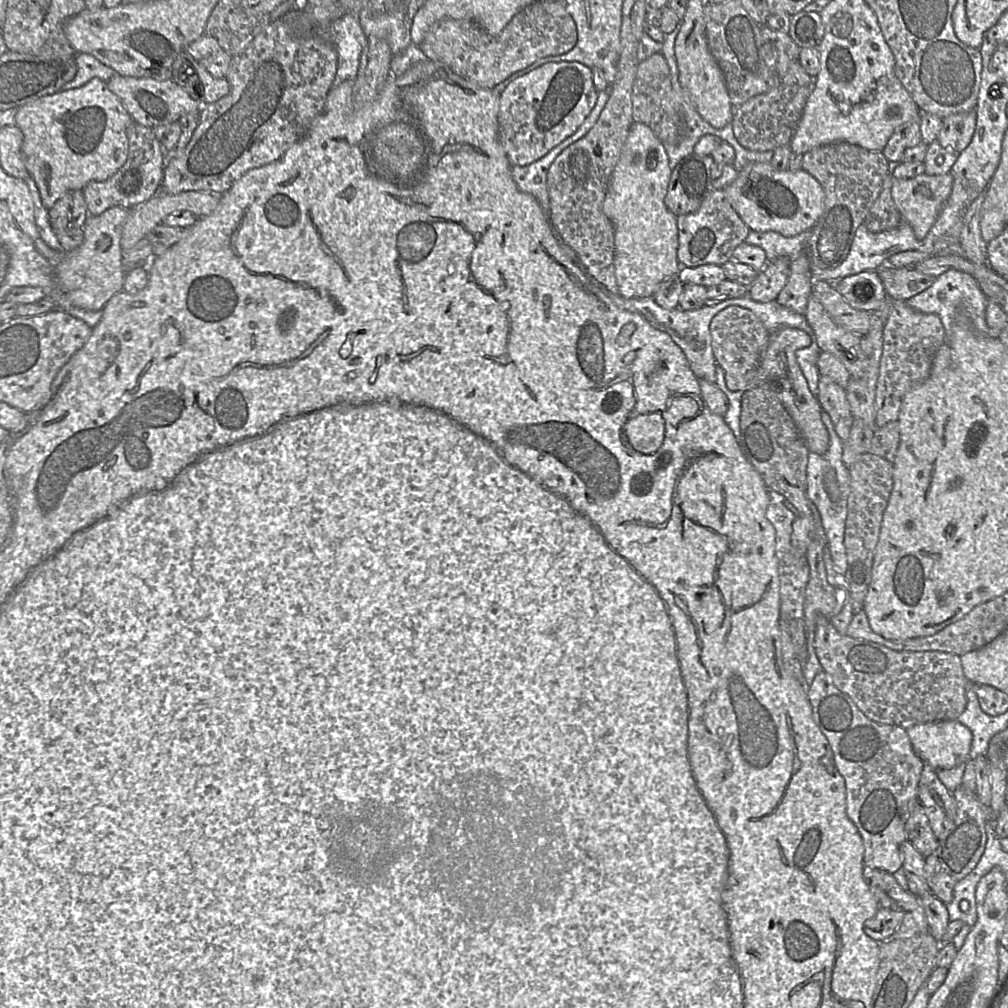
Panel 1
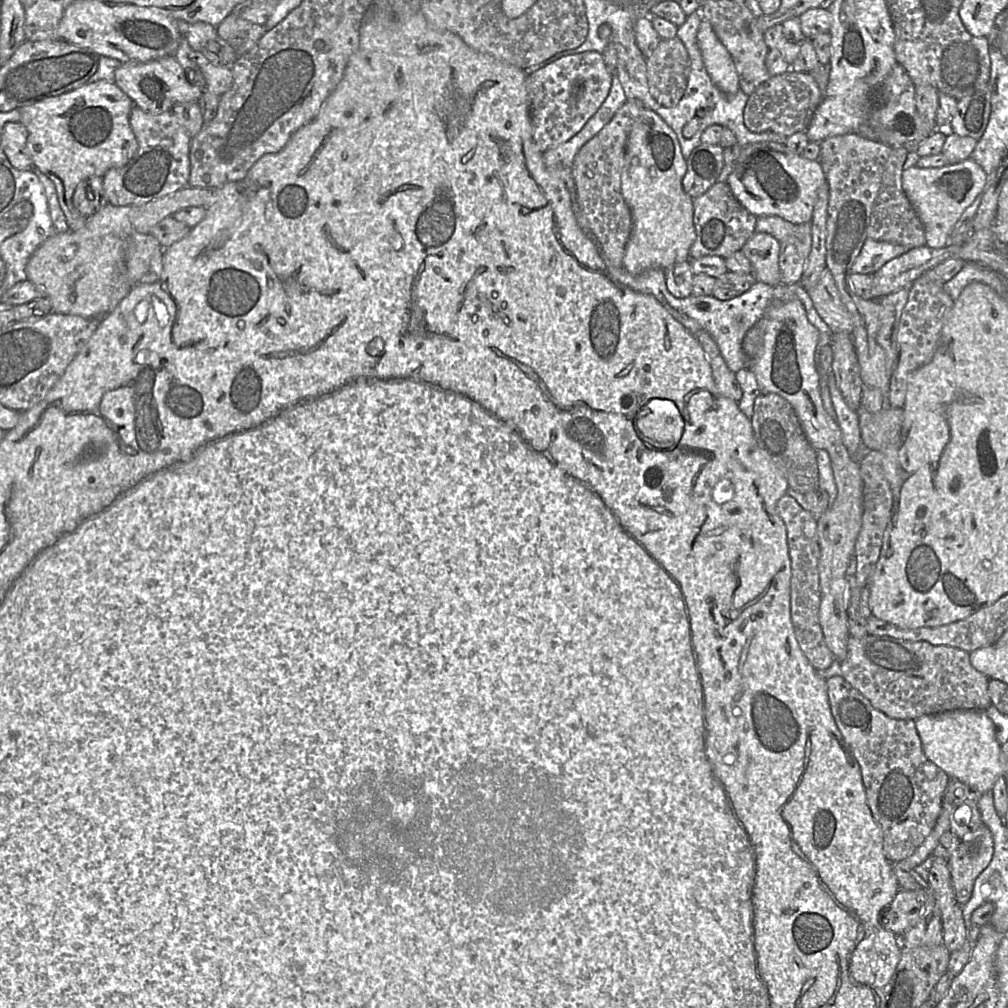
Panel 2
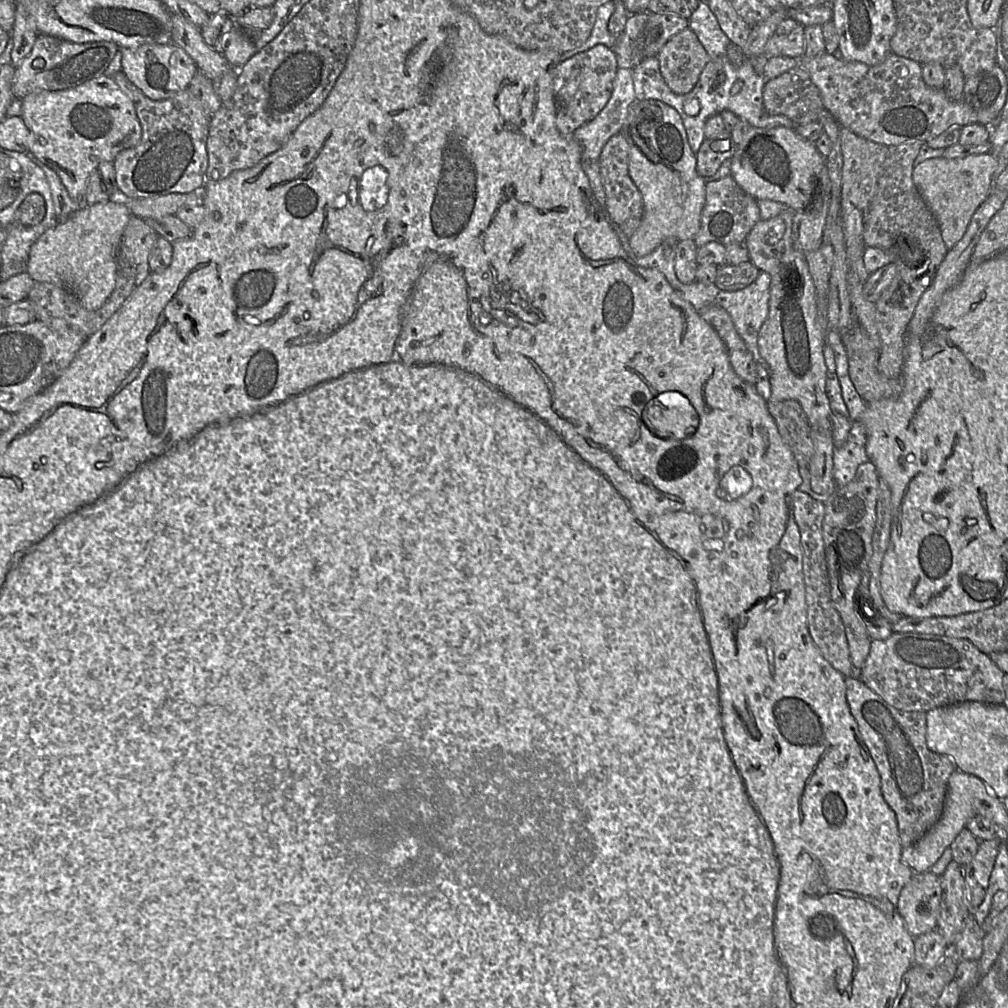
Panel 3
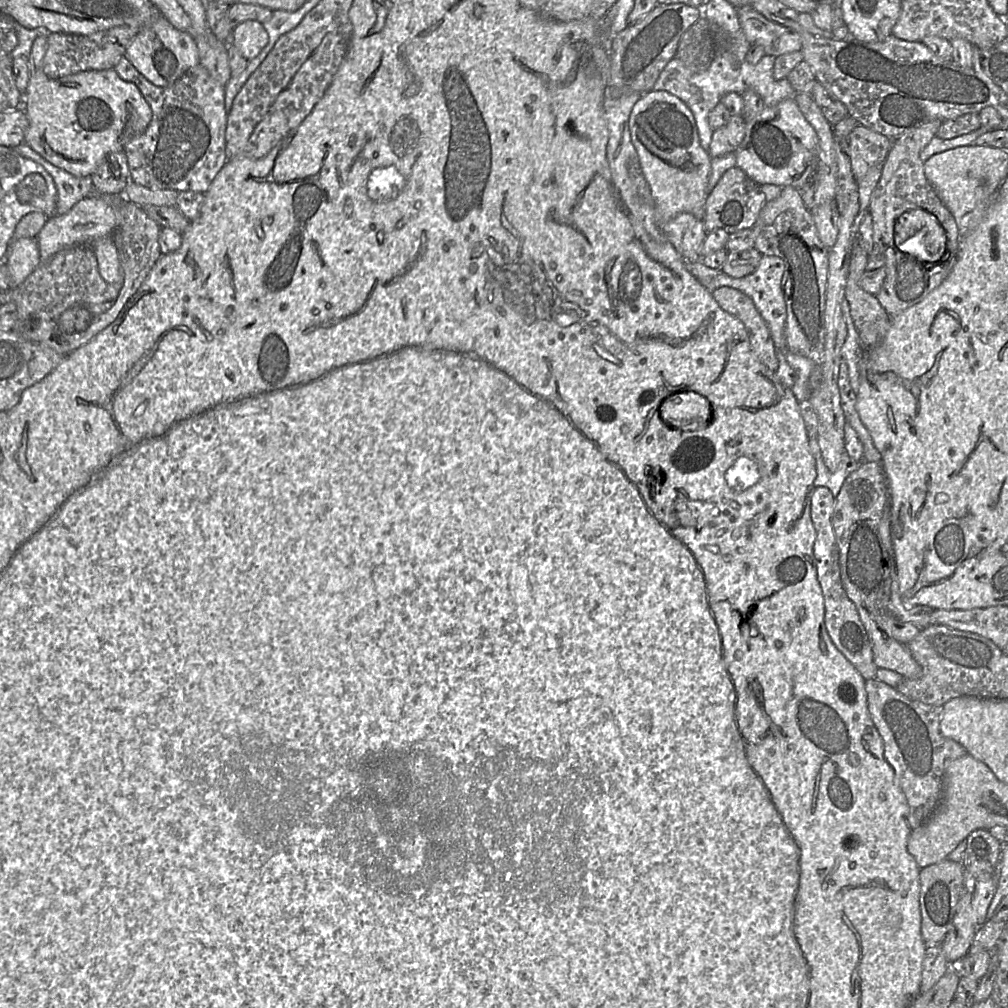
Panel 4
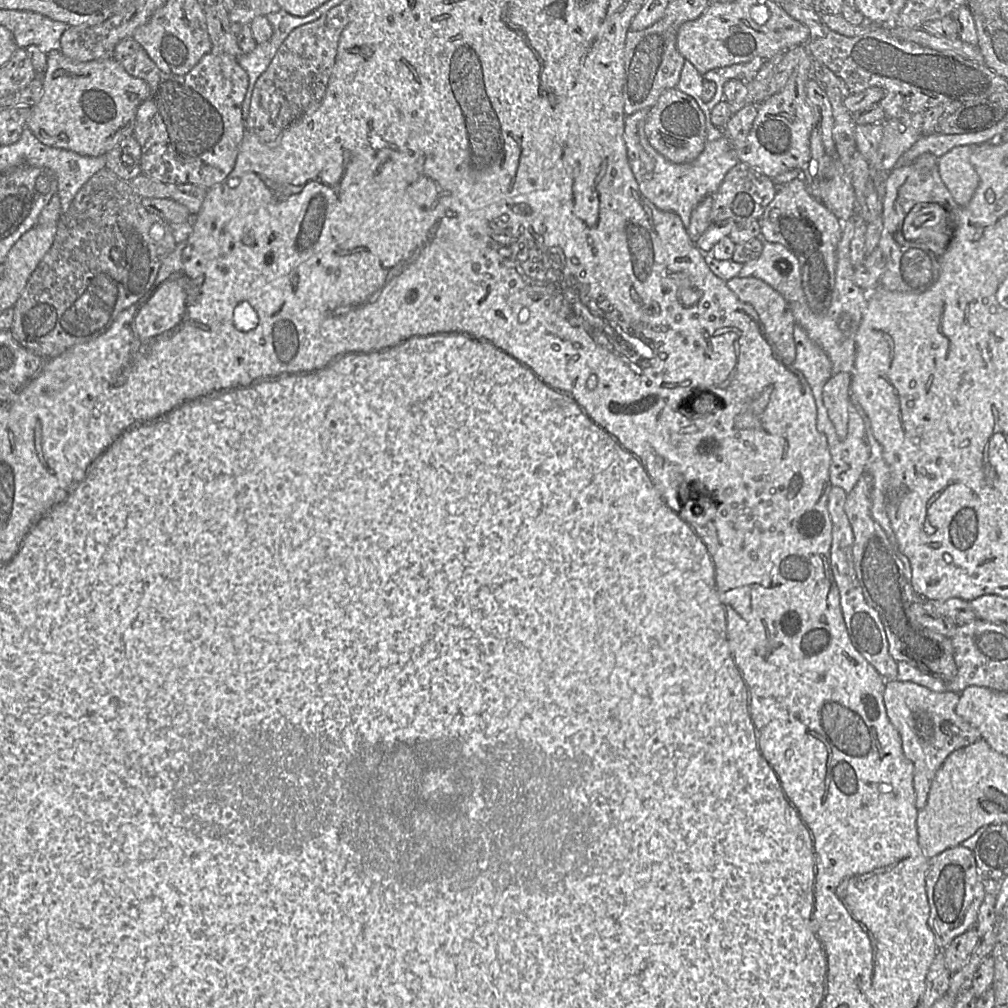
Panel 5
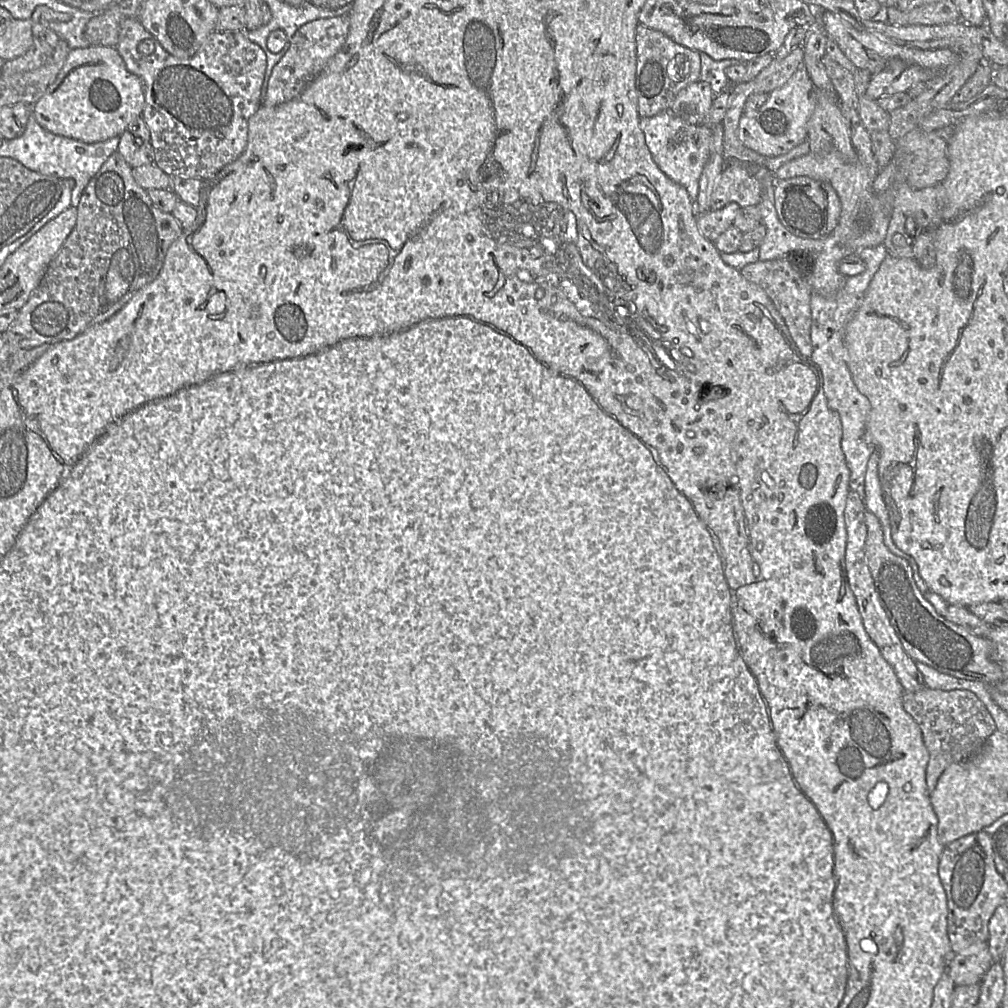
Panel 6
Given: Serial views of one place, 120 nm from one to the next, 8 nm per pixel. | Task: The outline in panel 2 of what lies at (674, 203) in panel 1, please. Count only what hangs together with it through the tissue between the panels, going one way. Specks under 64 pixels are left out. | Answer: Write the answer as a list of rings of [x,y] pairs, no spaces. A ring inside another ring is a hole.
[[[700,143],[686,158],[686,164],[682,186],[695,199],[717,182],[724,166],[724,148],[719,144]]]

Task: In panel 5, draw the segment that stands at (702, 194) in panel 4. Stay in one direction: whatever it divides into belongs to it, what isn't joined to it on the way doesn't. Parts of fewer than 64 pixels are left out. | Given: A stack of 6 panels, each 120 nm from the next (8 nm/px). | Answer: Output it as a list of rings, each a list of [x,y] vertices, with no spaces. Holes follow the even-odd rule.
[[[677,88],[668,89],[649,109],[644,132],[649,144],[668,161],[676,164],[688,163],[695,160],[705,147],[705,115],[691,96]]]

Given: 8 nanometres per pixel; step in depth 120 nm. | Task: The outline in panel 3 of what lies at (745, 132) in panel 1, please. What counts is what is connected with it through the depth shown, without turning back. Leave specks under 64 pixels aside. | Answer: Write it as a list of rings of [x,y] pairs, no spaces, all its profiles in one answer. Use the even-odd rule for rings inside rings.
[[[799,64],[767,80],[763,89],[763,103],[769,114],[783,115],[796,125],[819,119],[824,107],[820,89]]]

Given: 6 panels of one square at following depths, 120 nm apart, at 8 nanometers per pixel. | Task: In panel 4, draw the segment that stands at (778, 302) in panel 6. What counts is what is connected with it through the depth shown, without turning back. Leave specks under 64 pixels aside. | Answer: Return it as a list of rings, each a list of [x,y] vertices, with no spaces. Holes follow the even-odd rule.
[[[720,287],[710,292],[721,309],[743,322],[750,333],[751,342],[756,342],[758,349],[764,349],[778,363],[776,358],[777,347],[773,342],[766,322],[752,299],[730,287]]]

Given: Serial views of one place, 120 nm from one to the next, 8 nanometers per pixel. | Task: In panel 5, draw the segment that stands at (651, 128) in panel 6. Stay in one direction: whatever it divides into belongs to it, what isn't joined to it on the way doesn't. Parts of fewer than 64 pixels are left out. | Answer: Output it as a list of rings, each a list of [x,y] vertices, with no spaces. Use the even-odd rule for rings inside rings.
[[[640,110],[625,117],[623,137],[628,161],[641,193],[660,210],[676,213],[687,228],[693,209],[705,197],[715,194],[727,172],[739,159],[733,144],[721,137],[706,141],[703,151],[691,162],[676,164],[668,161],[649,144],[645,136],[648,111]]]

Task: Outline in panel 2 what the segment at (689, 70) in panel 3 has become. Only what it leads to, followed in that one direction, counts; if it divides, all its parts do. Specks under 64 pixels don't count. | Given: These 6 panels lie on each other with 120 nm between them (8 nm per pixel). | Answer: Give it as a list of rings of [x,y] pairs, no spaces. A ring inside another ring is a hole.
[[[674,37],[661,40],[646,59],[650,94],[663,107],[678,104],[687,87],[689,54],[684,43]]]

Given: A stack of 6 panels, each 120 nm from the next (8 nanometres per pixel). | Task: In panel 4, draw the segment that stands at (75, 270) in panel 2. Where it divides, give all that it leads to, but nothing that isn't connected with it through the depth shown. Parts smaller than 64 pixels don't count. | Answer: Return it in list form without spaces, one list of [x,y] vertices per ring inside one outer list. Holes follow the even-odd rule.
[[[120,194],[90,195],[76,203],[68,213],[48,218],[45,226],[36,237],[40,263],[47,261],[66,248],[86,245],[95,253],[99,274],[103,280],[108,284],[120,281],[120,261],[112,233],[117,227],[117,207],[122,205],[121,198]]]

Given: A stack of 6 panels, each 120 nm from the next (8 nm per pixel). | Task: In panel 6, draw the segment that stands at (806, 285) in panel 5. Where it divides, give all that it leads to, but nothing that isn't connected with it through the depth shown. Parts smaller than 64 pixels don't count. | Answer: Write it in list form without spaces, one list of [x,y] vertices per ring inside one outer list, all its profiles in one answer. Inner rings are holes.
[[[807,176],[779,180],[774,192],[777,216],[793,235],[804,239],[821,240],[832,234],[841,215],[841,202],[832,185]]]

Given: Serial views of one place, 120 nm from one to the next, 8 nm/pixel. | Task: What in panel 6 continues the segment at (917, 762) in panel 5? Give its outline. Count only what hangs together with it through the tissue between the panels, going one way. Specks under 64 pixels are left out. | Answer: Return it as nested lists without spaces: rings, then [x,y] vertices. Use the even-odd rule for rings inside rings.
[[[923,687],[917,691],[905,692],[902,703],[905,711],[919,725],[923,742],[929,752],[926,785],[930,794],[949,765],[973,757],[986,739],[997,730],[995,720],[984,701],[972,691],[943,691]]]

